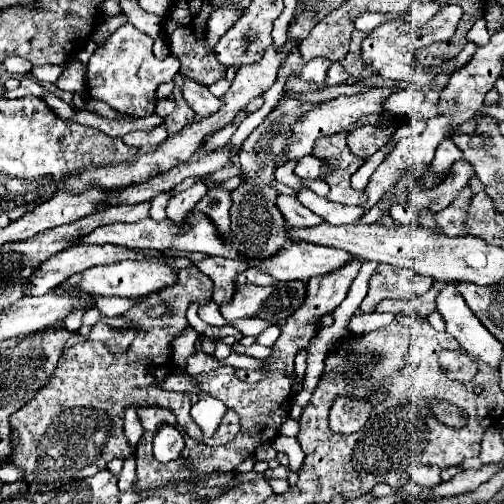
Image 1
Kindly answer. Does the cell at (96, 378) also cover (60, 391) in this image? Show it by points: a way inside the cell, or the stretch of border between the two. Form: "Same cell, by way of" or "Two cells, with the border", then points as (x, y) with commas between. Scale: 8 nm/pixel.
Same cell, by way of (79, 393)

